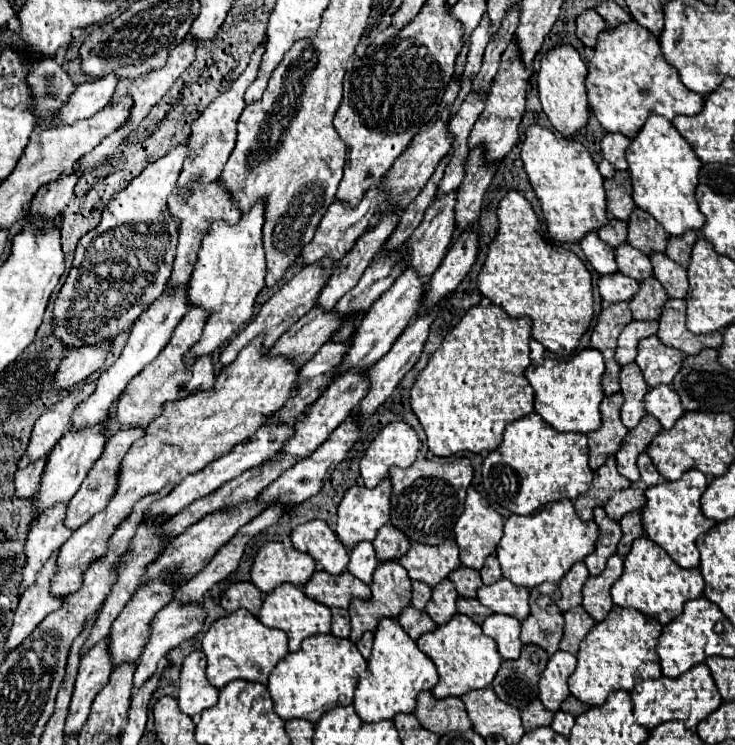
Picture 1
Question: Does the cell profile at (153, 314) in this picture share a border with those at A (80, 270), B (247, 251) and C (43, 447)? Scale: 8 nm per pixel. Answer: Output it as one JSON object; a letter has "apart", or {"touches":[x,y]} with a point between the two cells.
{"A":{"touches":[146,310]},"B":{"touches":[186,297]},"C":{"touches":[79,405]}}

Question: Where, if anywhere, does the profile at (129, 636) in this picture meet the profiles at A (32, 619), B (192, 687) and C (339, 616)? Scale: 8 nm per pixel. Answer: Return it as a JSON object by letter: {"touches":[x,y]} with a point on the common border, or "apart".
{"A":"apart","B":"apart","C":"apart"}

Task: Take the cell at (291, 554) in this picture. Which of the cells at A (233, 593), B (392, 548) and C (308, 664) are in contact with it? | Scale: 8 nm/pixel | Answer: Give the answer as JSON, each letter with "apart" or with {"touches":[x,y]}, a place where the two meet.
{"A":{"touches":[256,586]},"B":"apart","C":"apart"}

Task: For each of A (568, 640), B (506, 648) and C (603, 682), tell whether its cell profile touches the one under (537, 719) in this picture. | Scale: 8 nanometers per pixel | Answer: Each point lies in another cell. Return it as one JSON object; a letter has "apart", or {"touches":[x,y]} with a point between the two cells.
{"A":"apart","B":"apart","C":"apart"}

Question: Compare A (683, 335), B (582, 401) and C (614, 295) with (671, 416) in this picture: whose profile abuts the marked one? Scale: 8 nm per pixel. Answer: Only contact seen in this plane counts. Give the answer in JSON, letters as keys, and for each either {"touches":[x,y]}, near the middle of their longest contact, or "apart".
{"A":"apart","B":"apart","C":"apart"}

